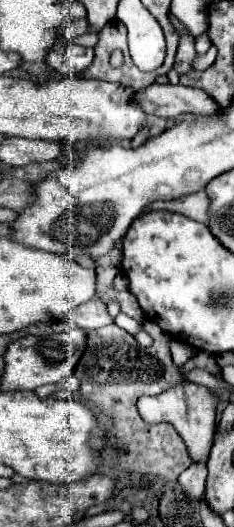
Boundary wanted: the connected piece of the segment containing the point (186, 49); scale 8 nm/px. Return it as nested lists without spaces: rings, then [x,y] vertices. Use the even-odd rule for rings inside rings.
[[[170,16],[170,20],[172,20],[174,28],[176,28],[178,34],[180,34],[180,46],[178,46],[178,54],[176,54],[174,70],[180,72],[180,76],[182,76],[182,74],[194,70],[192,64],[194,64],[194,60],[196,60],[198,54],[196,54],[196,48],[194,48],[194,38],[186,32],[186,28],[184,28],[174,16]]]

